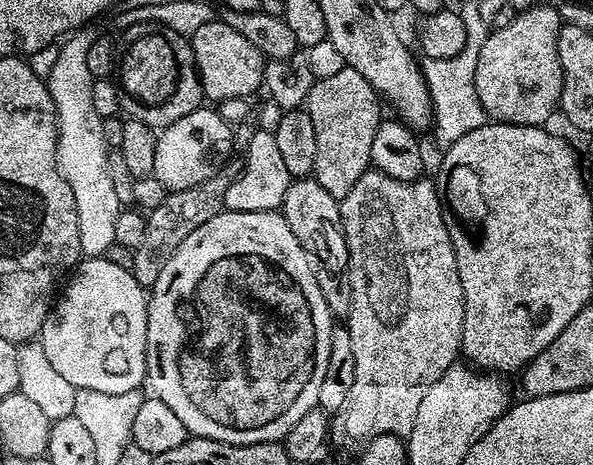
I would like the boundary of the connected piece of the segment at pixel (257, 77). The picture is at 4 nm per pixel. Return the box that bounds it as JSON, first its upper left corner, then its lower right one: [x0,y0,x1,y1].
[190,18,265,102]

